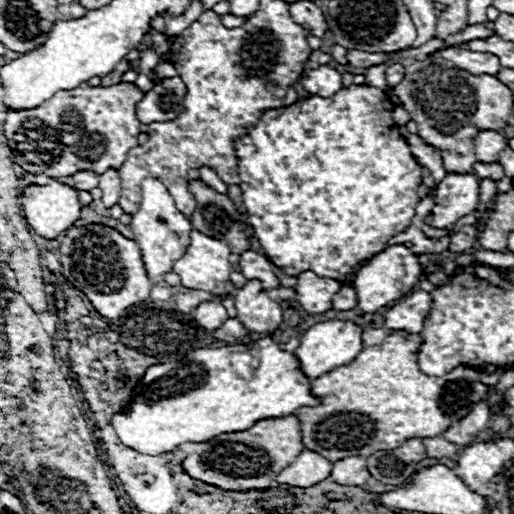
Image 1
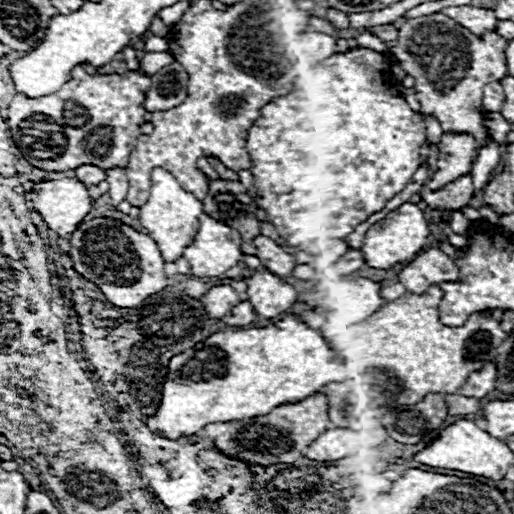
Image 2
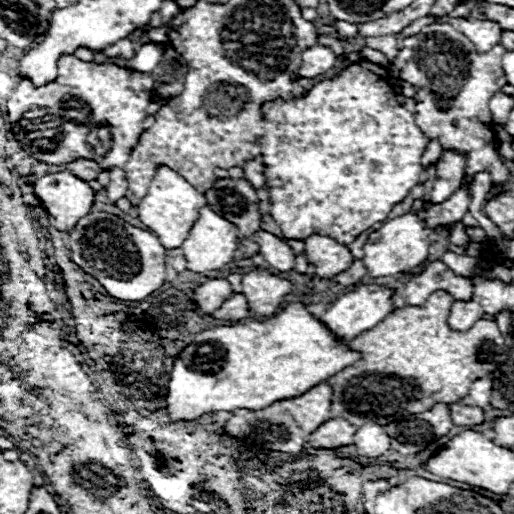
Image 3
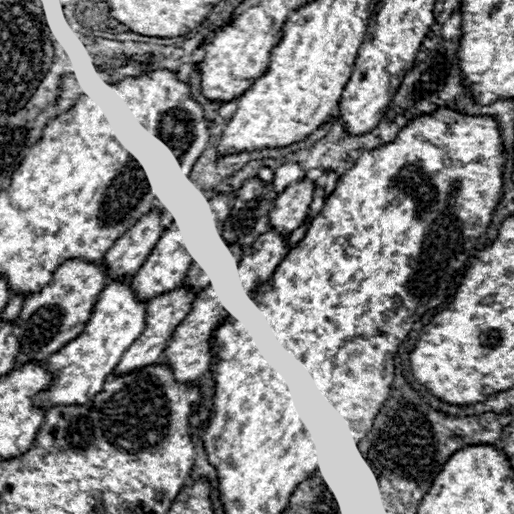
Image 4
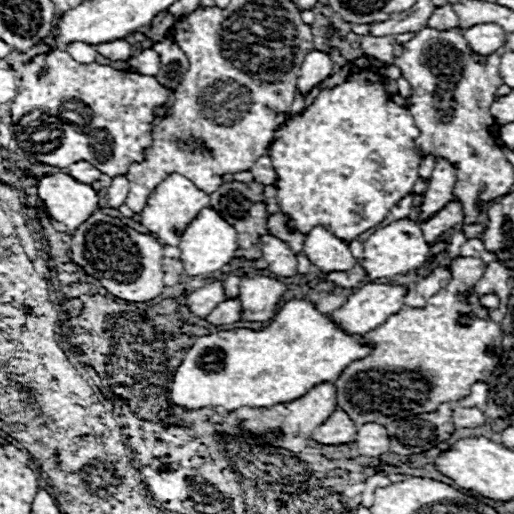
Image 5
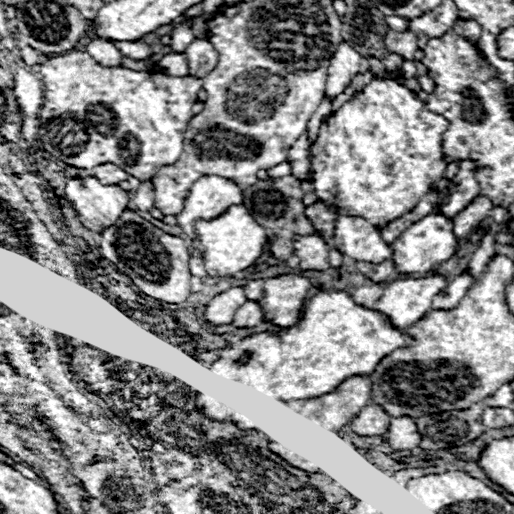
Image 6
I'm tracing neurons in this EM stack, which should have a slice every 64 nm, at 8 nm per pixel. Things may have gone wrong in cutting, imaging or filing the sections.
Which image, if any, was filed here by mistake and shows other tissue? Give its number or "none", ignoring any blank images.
4

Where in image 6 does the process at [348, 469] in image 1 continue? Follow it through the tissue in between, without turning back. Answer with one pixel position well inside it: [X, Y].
[403, 433]

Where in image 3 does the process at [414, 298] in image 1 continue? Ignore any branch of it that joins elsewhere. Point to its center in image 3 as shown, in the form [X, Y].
[436, 277]

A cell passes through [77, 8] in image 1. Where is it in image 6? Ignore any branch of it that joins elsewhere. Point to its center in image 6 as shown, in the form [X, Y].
[84, 0]

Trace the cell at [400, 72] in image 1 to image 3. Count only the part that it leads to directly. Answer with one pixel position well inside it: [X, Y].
[387, 44]

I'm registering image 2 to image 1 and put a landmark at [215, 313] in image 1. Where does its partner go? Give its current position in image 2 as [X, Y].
[229, 296]

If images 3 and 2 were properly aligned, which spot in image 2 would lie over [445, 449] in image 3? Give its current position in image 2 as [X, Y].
[443, 441]

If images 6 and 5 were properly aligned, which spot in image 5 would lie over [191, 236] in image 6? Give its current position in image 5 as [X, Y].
[164, 237]

